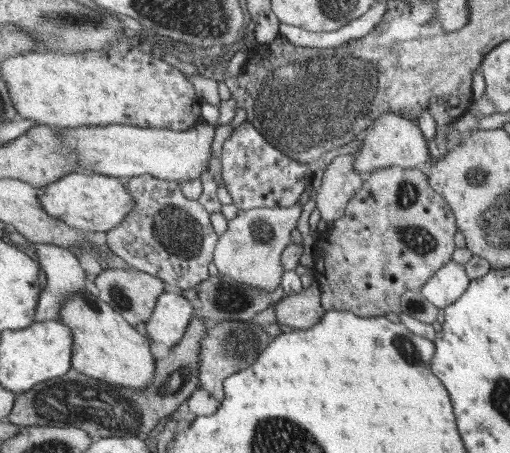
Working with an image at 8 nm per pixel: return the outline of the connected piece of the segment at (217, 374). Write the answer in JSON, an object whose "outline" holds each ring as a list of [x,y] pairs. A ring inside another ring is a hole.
{"outline":[[[220,319],[216,324],[211,324],[210,328],[207,328],[207,334],[201,340],[199,386],[196,390],[204,390],[204,392],[208,392],[208,396],[217,398],[219,401],[223,400],[222,382],[225,378],[244,369],[244,365],[251,365],[257,361],[258,356],[271,339],[272,337],[267,335],[264,329],[256,331],[255,328],[242,321],[230,322]]]}

